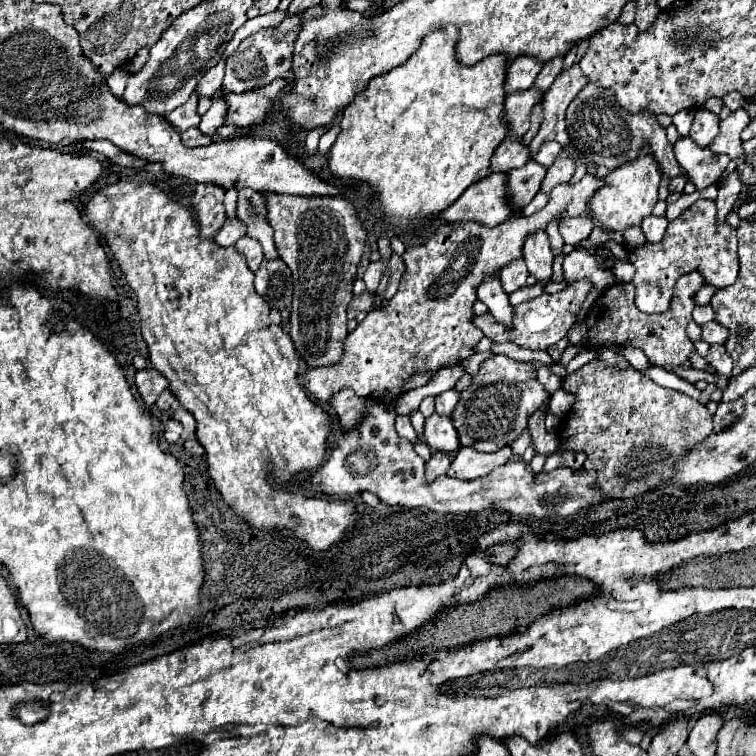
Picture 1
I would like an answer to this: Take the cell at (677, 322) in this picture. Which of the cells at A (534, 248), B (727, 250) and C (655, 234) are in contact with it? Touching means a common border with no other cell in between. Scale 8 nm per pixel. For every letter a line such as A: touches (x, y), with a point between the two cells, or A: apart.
A: apart
B: touches (672, 295)
C: apart

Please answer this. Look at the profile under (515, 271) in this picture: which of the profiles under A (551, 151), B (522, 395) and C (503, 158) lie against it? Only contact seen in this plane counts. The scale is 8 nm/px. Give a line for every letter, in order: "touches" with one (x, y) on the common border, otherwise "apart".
A: apart
B: apart
C: apart

